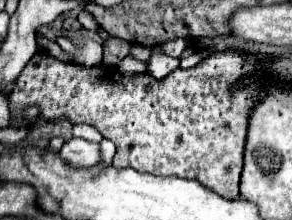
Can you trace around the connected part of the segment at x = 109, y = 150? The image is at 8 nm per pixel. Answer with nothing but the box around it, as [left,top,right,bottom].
[96,140,116,168]

